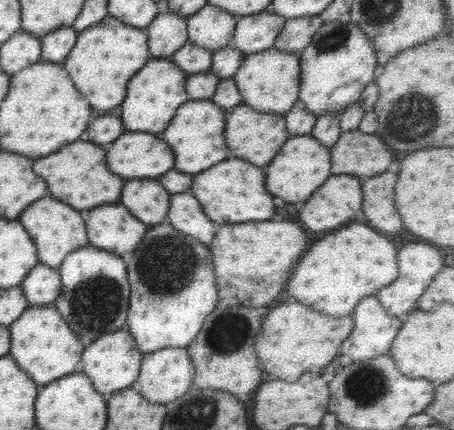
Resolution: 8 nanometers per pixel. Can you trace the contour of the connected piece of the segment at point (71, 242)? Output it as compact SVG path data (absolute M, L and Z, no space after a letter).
M52 197L37 199L31 203L18 217L18 221L25 227L33 239L38 261L42 265L57 269L72 251L89 245L86 231L85 214L77 209L72 209L66 203L60 203Z

